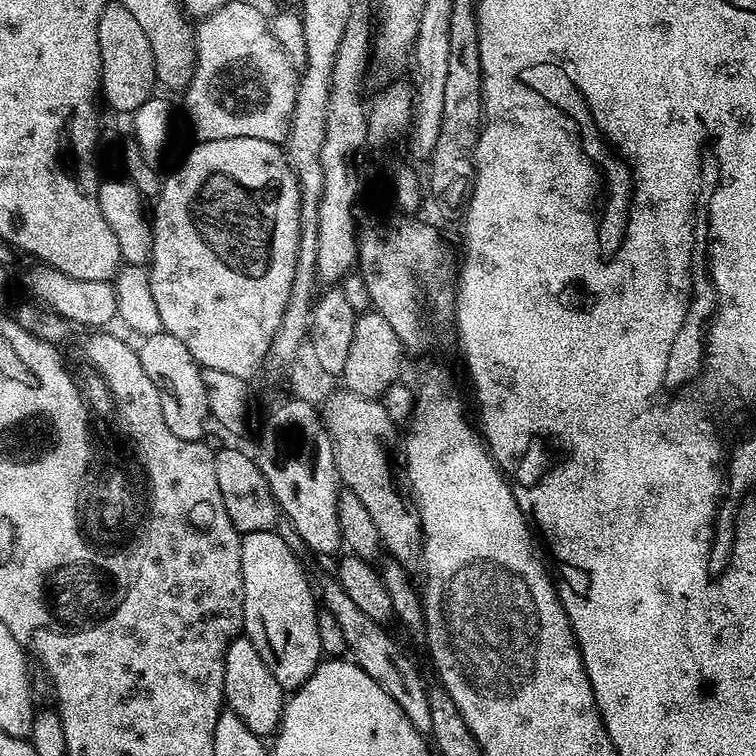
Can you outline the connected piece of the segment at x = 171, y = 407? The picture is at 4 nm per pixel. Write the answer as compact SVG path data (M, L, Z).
M160 331L139 341L138 351L142 366L150 378L160 388L162 406L166 414L166 424L178 438L183 440L204 440L204 427L210 424L206 382L199 362L190 354L174 334Z

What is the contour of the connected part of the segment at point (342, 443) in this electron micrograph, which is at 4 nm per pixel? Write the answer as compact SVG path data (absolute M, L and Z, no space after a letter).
M347 388L332 393L326 406L322 410L322 419L324 427L328 431L328 436L332 440L332 449L335 452L335 466L337 477L341 483L351 492L358 494L366 510L374 521L374 526L379 528L380 541L383 547L391 553L393 557L406 558L410 550L423 541L423 532L421 530L421 518L414 504L411 504L407 497L402 496L401 492L394 488L390 462L384 450L382 442L386 436L394 432L394 424L387 408L382 404L383 401L375 397L364 396L358 392L350 391Z

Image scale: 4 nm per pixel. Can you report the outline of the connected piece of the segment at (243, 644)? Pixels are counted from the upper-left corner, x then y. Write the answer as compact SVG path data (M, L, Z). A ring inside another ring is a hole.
M243 634L232 640L226 650L224 699L231 711L238 713L256 736L268 738L279 729L280 719L284 716L286 690L274 678L274 674L268 669L262 658L262 654L258 654L254 642Z

